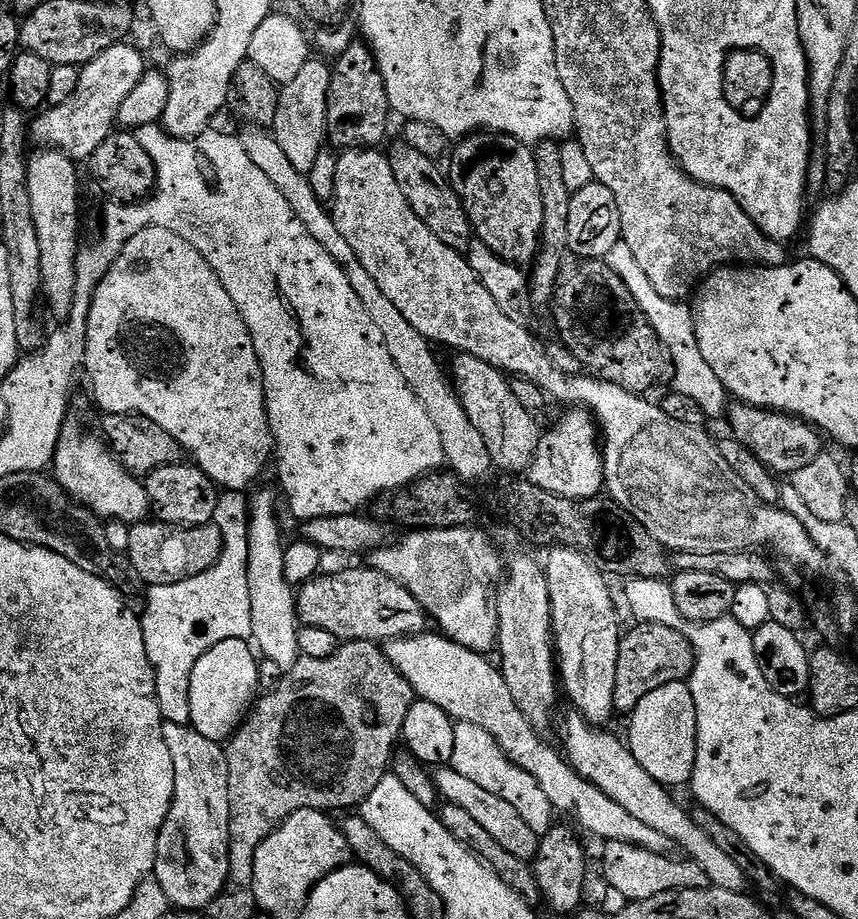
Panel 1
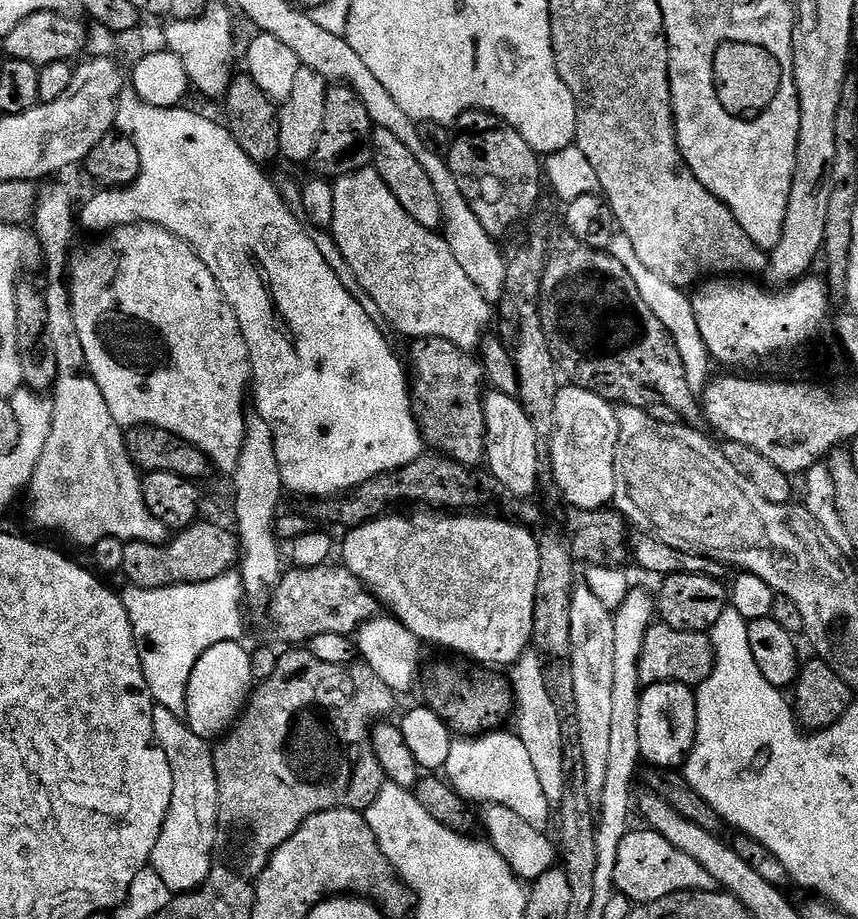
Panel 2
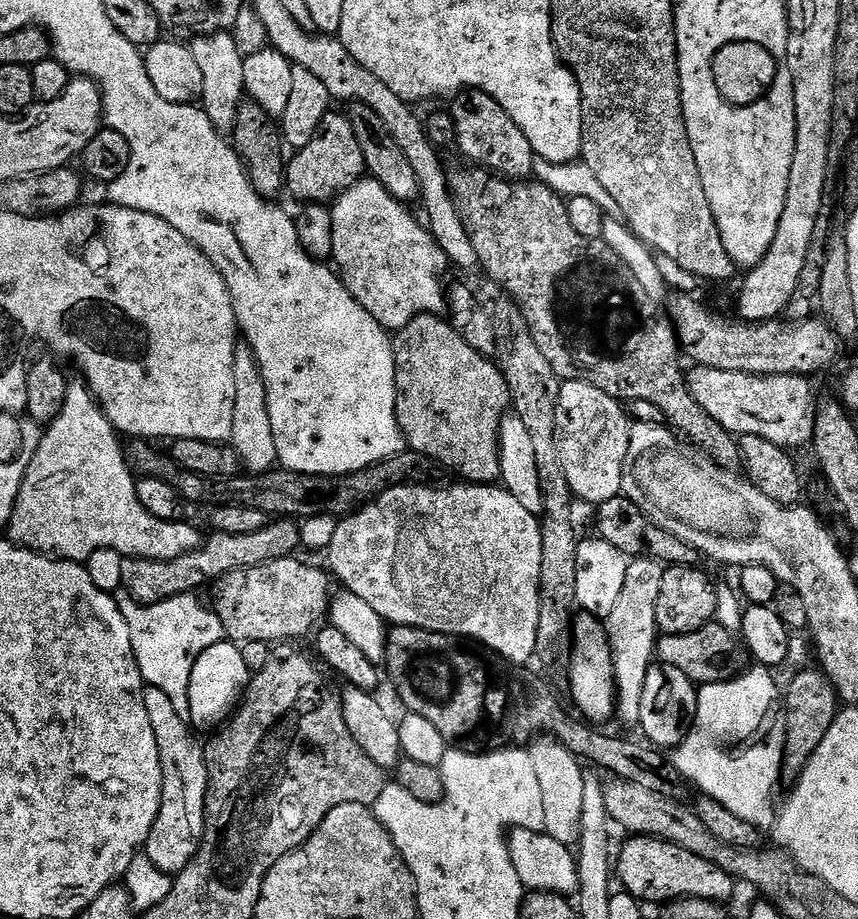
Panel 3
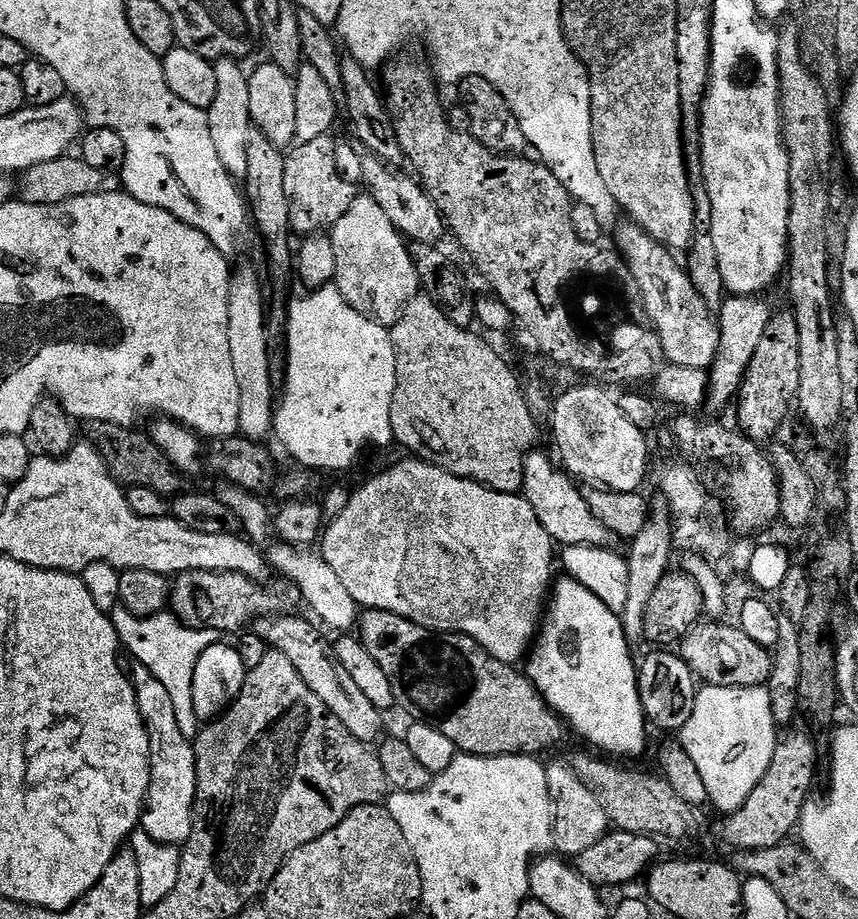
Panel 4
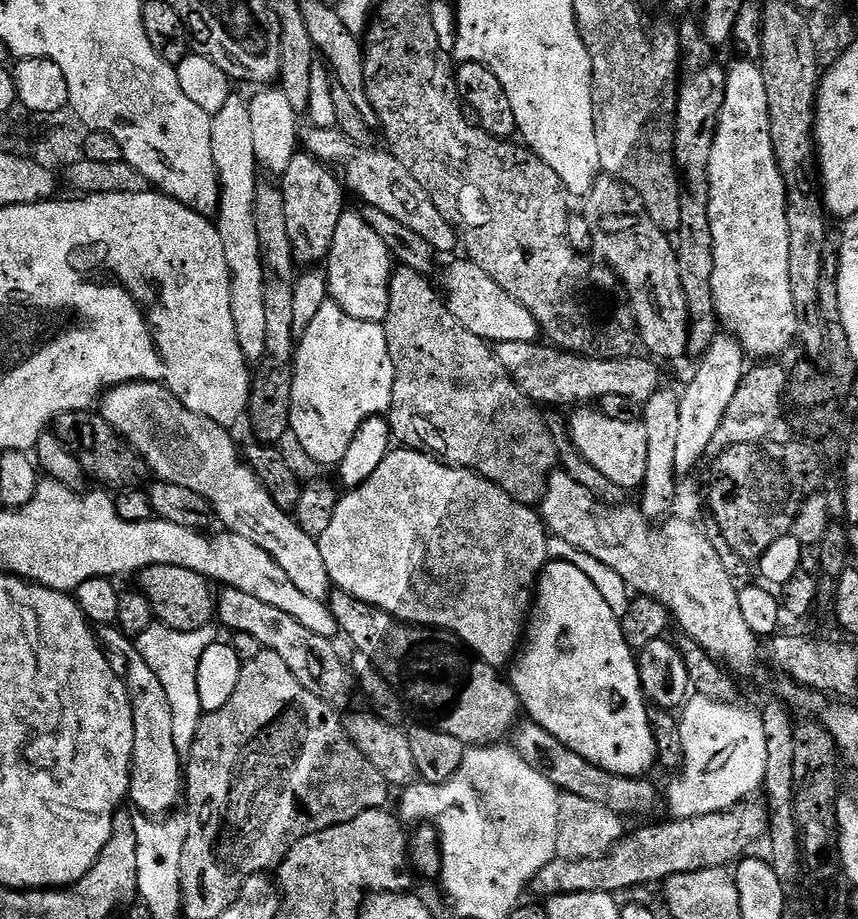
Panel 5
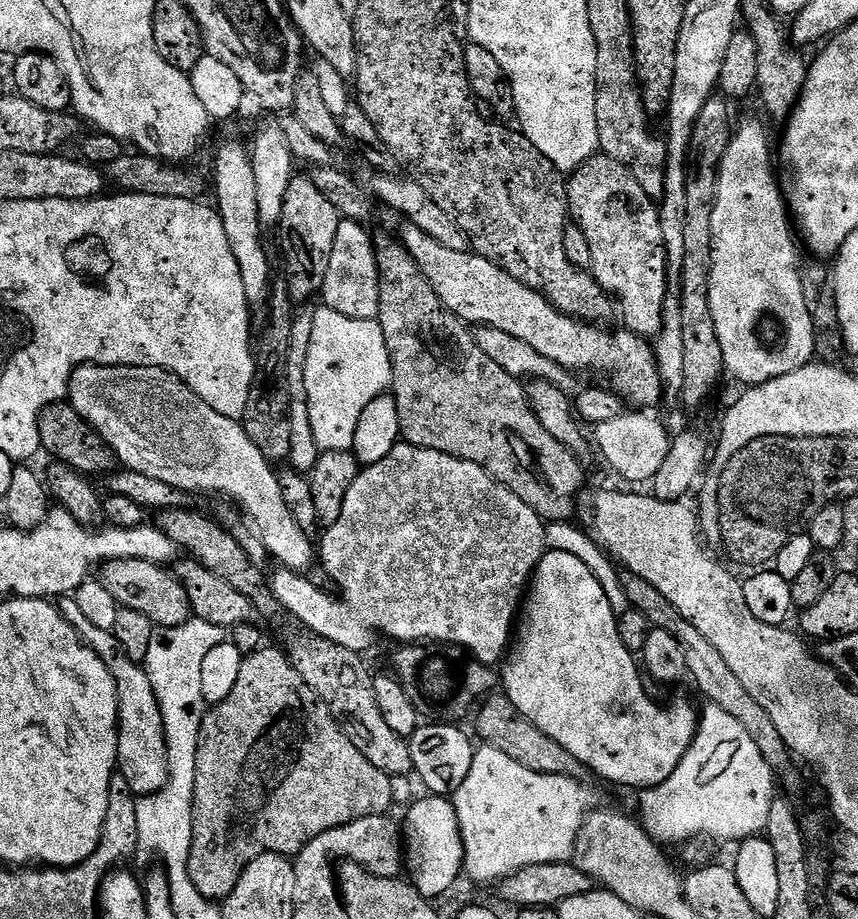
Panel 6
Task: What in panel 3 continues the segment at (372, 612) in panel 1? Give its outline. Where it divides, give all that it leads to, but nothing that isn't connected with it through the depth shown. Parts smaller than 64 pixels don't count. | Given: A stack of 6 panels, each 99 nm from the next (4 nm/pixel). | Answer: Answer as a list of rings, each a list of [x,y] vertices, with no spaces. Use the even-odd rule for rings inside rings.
[[[287,556],[262,566],[234,570],[217,580],[210,588],[212,592],[210,604],[218,614],[218,618],[222,618],[225,637],[240,646],[250,642],[266,642],[272,646],[277,642],[296,642],[299,636],[304,636],[307,632],[315,633],[325,623],[334,599],[333,577],[323,567],[321,568],[303,564],[296,556]]]

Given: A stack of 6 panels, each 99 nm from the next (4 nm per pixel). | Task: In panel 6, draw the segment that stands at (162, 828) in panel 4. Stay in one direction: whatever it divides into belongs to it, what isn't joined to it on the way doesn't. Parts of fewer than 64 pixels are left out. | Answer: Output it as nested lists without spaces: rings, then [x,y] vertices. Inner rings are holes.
[[[64,598],[59,601],[58,607],[62,618],[74,626],[74,630],[83,640],[84,646],[94,650],[102,662],[110,670],[114,678],[114,686],[118,692],[118,772],[126,778],[126,786],[137,796],[149,796],[168,781],[168,759],[166,758],[166,734],[162,722],[162,710],[158,698],[154,694],[154,686],[150,686],[147,672],[137,661],[132,660],[122,650],[112,631],[101,630],[94,626],[94,622],[86,619],[86,614],[78,607],[74,598]]]

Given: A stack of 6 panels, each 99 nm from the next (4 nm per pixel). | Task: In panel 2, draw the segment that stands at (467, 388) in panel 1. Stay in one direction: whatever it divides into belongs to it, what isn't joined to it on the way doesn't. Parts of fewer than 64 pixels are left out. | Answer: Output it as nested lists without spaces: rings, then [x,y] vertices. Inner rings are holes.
[[[495,390],[484,397],[486,422],[486,468],[493,481],[504,487],[505,493],[517,498],[532,498],[536,492],[536,467],[540,464],[541,437],[537,436],[532,420],[516,396]]]

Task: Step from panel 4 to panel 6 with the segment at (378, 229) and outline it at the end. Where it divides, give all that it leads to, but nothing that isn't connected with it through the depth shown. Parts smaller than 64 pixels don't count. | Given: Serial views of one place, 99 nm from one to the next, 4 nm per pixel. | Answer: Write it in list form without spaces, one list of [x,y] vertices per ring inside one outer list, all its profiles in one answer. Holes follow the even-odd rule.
[[[341,219],[338,234],[334,237],[334,250],[330,250],[330,267],[326,270],[326,282],[322,289],[323,307],[338,310],[338,314],[346,314],[346,318],[359,320],[376,320],[380,314],[380,275],[376,262],[376,248],[373,237],[368,237],[369,229],[352,220]]]

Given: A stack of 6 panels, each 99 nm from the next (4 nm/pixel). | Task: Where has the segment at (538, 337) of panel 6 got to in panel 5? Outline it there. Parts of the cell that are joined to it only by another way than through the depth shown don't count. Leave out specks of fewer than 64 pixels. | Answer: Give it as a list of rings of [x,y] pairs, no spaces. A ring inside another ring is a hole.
[[[467,258],[454,261],[448,268],[446,303],[454,314],[454,318],[458,318],[458,322],[462,322],[462,326],[466,326],[466,330],[470,330],[470,334],[478,334],[478,338],[489,341],[493,345],[502,342],[537,342],[542,332],[534,314],[530,314],[530,310],[526,306],[522,306],[522,302],[518,302],[510,293],[502,290],[502,286],[498,286],[498,282],[494,282],[494,278],[490,278],[490,274],[486,274],[486,270],[482,270],[474,261]]]

